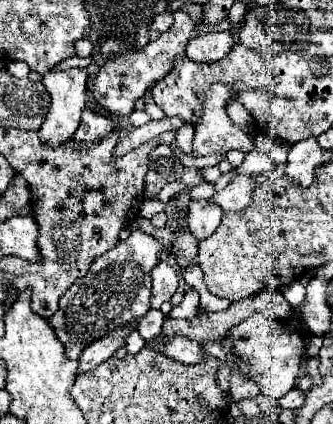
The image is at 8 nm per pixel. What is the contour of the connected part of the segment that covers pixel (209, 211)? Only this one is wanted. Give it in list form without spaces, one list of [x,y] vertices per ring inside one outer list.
[[[202,199],[190,203],[190,213],[186,221],[194,237],[202,241],[210,237],[210,233],[214,233],[214,229],[220,225],[220,219],[222,219],[222,209],[212,199]]]

